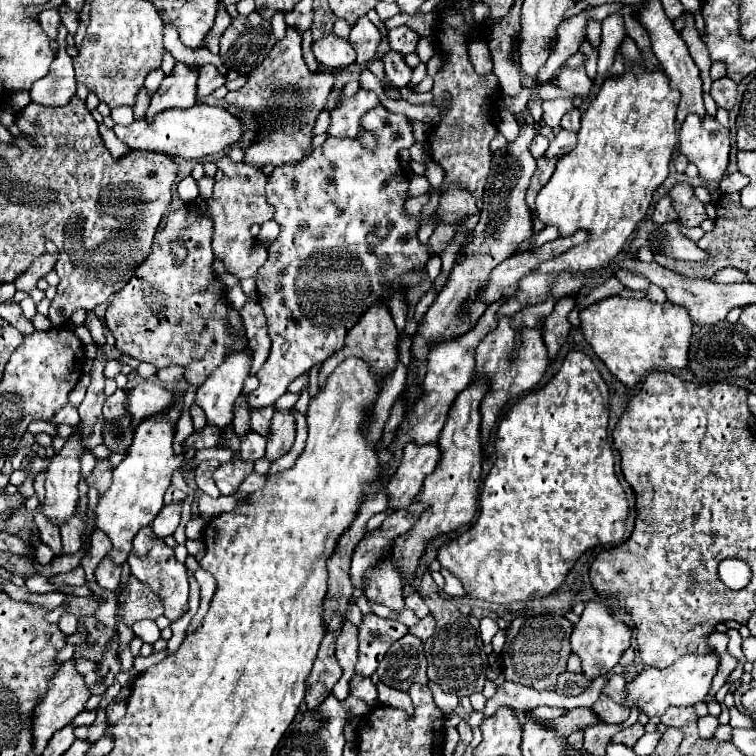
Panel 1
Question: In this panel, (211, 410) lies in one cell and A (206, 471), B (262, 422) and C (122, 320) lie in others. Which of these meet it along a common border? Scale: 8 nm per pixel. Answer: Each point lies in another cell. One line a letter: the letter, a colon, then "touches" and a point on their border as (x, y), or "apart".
A: apart
B: apart
C: touches (220, 364)

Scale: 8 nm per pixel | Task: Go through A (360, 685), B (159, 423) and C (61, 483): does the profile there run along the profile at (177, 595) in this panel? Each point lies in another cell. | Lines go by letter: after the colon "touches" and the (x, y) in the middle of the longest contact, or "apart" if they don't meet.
A: apart
B: touches (132, 541)
C: apart

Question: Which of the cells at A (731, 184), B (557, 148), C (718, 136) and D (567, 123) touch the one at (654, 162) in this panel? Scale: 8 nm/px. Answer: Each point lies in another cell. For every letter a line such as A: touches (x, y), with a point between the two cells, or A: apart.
A: apart
B: touches (571, 150)
C: touches (677, 136)
D: touches (579, 122)

